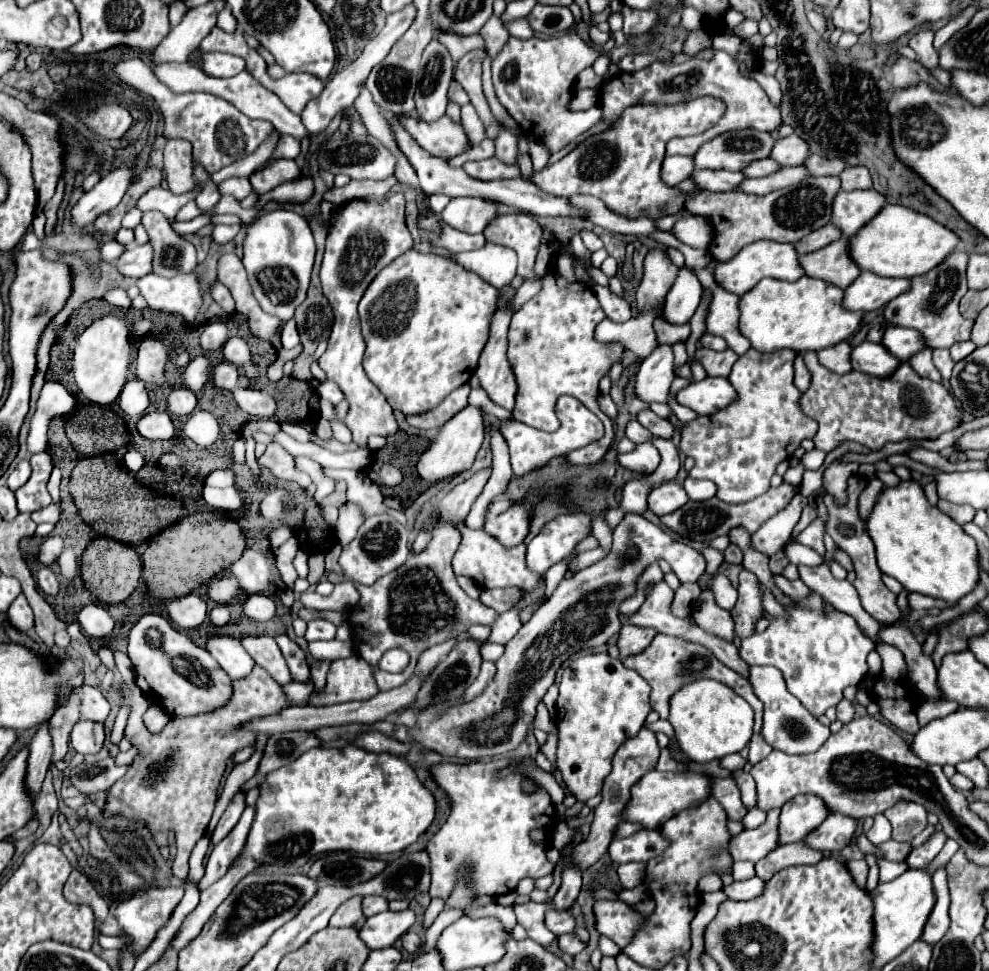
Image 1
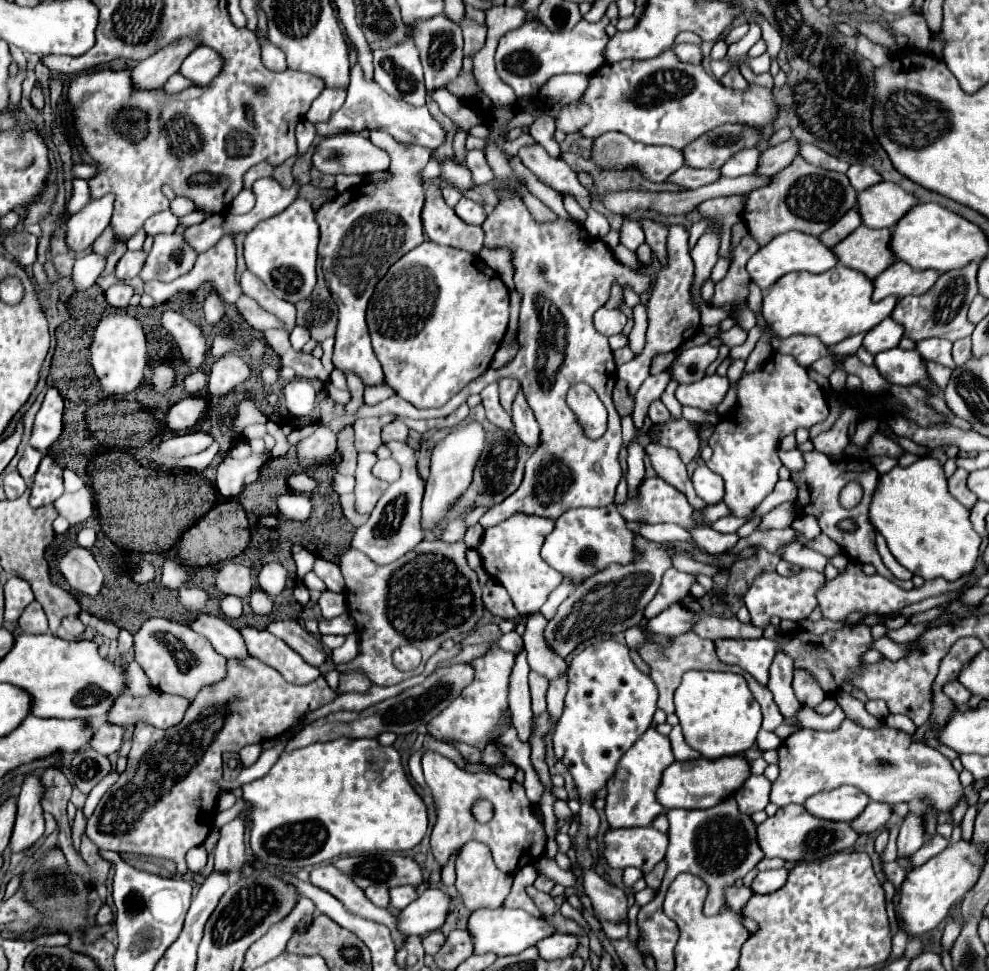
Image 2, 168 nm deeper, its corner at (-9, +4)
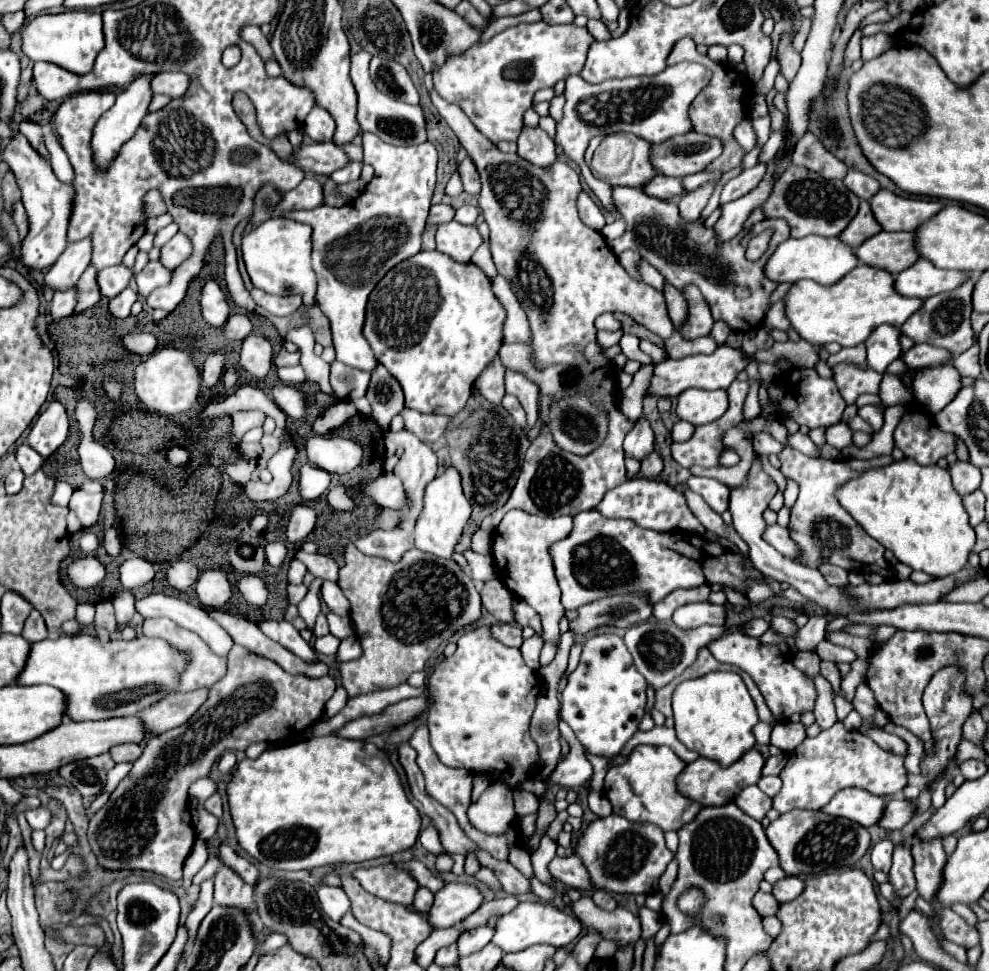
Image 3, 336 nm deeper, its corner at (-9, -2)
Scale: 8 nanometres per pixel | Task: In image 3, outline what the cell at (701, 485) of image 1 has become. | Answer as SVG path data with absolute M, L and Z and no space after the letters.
M690 476L690 480L686 484L688 484L688 488L692 488L692 492L704 496L706 504L712 510L716 510L718 514L728 510L730 488L724 486L722 482L718 482L714 478L704 478L704 476Z

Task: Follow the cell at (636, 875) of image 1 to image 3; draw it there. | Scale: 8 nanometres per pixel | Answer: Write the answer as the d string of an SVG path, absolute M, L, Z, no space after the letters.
M646 906L638 910L638 916L640 916L640 920L642 920L642 938L644 938L644 940L652 938L652 936L660 930L660 926L662 926L662 916L660 916L658 912L652 912L652 910L646 908Z

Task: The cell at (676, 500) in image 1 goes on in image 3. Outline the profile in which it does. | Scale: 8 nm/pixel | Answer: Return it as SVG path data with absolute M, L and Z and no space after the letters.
M628 480L620 484L620 488L612 488L602 502L598 504L598 512L604 514L606 518L628 518L634 520L642 528L652 528L652 530L682 530L690 534L704 534L704 526L692 512L688 512L688 504L684 504L684 496L678 494L674 488L668 488L668 484L660 484L654 480Z

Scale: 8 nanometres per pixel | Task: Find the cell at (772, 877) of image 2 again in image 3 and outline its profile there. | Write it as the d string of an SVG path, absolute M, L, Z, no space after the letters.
M786 876L784 880L780 880L780 882L776 882L774 884L774 898L778 900L778 902L790 902L790 900L794 900L796 896L800 896L802 894L802 890L804 890L804 880L802 878L798 878L798 876Z

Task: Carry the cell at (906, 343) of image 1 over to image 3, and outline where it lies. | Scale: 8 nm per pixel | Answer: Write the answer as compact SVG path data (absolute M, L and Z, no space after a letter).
M888 324L876 328L872 332L872 336L868 336L868 340L866 340L866 350L868 350L866 362L870 368L884 374L886 366L902 354L900 344L898 344L898 336L900 336L900 330L892 328Z

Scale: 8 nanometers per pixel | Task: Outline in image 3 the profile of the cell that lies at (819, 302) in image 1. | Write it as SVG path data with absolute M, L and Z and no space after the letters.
M858 264L840 282L822 286L814 280L798 280L786 298L786 316L792 328L808 342L820 346L838 342L844 348L864 342L874 328L890 324L900 328L924 304L920 298L904 298L894 290L894 276L876 266Z

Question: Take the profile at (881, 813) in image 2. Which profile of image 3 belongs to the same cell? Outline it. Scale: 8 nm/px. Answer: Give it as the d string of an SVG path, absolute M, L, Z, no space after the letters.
M892 798L878 824L886 830L896 830L896 828L902 828L904 824L908 824L914 814L916 814L914 802L910 802L906 798Z

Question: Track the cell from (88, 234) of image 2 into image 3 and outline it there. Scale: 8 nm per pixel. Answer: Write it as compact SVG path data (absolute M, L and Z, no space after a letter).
M80 240L80 242L68 244L66 250L56 260L56 264L46 272L44 286L52 288L54 292L76 286L82 272L90 264L90 256L92 256L90 240Z

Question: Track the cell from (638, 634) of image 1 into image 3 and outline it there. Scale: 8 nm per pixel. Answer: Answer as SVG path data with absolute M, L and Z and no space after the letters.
M692 602L680 606L674 616L674 624L678 628L690 630L702 624L724 624L726 622L726 606L718 606L712 602Z

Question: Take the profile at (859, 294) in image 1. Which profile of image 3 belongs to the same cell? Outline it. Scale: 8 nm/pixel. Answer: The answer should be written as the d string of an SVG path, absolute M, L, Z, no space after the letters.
M920 258L908 270L896 276L896 290L902 296L914 296L914 298L926 300L934 294L958 288L968 278L970 278L968 272L940 270L930 260Z

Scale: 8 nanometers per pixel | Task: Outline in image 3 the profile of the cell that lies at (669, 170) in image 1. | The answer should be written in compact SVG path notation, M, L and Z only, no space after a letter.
M618 132L618 134L608 134L598 140L592 138L588 148L586 148L586 162L592 170L592 174L610 186L632 186L632 188L642 188L652 180L658 172L650 164L650 144L646 140L640 140L638 136L632 136L628 132Z

